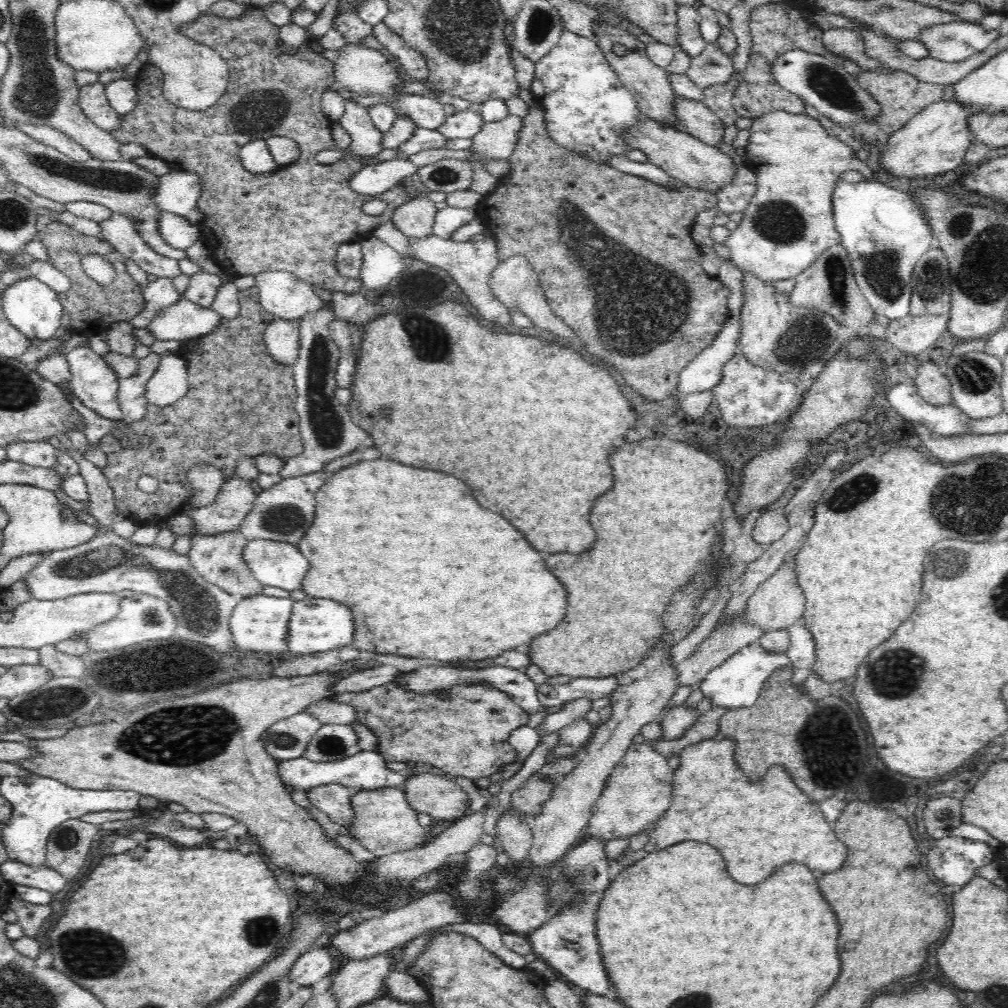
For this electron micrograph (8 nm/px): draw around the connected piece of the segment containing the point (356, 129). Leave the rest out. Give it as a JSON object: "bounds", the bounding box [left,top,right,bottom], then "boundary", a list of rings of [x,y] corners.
{"bounds":[315,100,383,165],"boundary":[[[351,100],[346,102],[344,116],[339,124],[351,136],[351,143],[345,149],[318,151],[315,159],[323,165],[331,165],[344,156],[373,156],[382,149],[383,134],[374,126],[368,109]]]}

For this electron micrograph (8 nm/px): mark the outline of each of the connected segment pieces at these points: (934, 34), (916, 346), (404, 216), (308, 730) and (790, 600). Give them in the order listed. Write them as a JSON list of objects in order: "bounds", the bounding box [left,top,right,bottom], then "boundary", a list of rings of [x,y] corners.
[{"bounds":[920,21,1000,62],"boundary":[[[964,21],[951,22],[948,25],[930,26],[920,32],[920,42],[929,50],[929,56],[943,60],[944,62],[960,62],[974,54],[986,50],[991,42],[1000,35],[1000,30],[986,31],[978,23],[966,23]]]},{"bounds":[885,315,949,354],"boundary":[[[949,315],[912,316],[892,320],[886,328],[885,342],[906,354],[920,354],[932,348],[948,328]]]},{"bounds":[391,197,438,238],"boundary":[[[420,197],[397,206],[391,218],[396,231],[404,233],[408,238],[432,235],[438,212],[434,204],[428,197]]]},{"bounds":[263,711,323,762],"boundary":[[[308,711],[272,724],[263,737],[266,751],[279,762],[302,757],[323,724]]]},{"bounds":[745,554,805,633],"boundary":[[[790,554],[784,564],[778,568],[754,591],[747,600],[745,608],[745,622],[759,626],[764,633],[772,630],[782,630],[792,624],[796,624],[803,618],[805,611],[805,596],[800,585],[797,583],[797,572],[795,572],[795,555]]]}]

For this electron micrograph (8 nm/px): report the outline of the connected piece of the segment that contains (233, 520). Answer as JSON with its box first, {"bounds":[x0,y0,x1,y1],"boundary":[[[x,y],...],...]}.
{"bounds":[186,475,256,535],"boundary":[[[232,475],[223,482],[217,499],[212,504],[194,508],[186,515],[195,520],[195,535],[231,531],[242,524],[246,514],[252,510],[256,497],[250,481]]]}

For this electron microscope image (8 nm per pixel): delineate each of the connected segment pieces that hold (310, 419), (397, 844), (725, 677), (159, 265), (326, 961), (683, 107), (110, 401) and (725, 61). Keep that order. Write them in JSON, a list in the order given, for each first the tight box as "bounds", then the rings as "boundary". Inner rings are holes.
[{"bounds":[279,307,368,478],"boundary":[[[331,307],[308,312],[300,322],[300,351],[293,365],[293,377],[297,398],[295,411],[299,414],[299,431],[303,440],[303,451],[291,459],[285,459],[279,475],[285,478],[324,471],[335,458],[340,458],[368,444],[368,433],[352,421],[349,405],[338,403],[335,398],[336,368],[341,358],[341,349],[331,338],[329,325],[336,319]]]},{"bounds":[347,787,432,857],"boundary":[[[401,787],[356,791],[352,795],[352,807],[354,822],[347,828],[348,835],[376,857],[413,850],[432,840],[429,828],[424,828],[418,823],[418,812],[410,807]]]},{"bounds":[698,641,790,710],"boundary":[[[756,641],[741,648],[720,666],[713,668],[698,686],[713,707],[721,706],[727,710],[748,708],[756,704],[768,677],[772,676],[777,668],[786,665],[790,665],[790,659],[786,653],[768,652],[760,646],[759,641]]]},{"bounds":[99,212,183,278],"boundary":[[[113,212],[109,219],[100,222],[99,225],[103,239],[122,256],[133,260],[138,268],[152,278],[174,278],[183,273],[178,260],[154,252],[123,214]]]},{"bounds":[290,948,334,987],"boundary":[[[316,948],[298,957],[294,966],[290,968],[290,980],[294,986],[311,987],[329,976],[334,968],[332,954],[329,948]]]},{"bounds":[674,96,725,146],"boundary":[[[677,96],[674,100],[674,115],[687,132],[700,142],[718,146],[725,134],[725,125],[716,113],[703,101],[688,100]]]},{"bounds":[66,345,122,420],"boundary":[[[89,345],[76,346],[66,355],[71,372],[70,384],[74,396],[78,398],[84,406],[96,411],[103,419],[121,420],[122,407],[119,403],[119,384],[116,371],[106,363],[100,354],[93,352]]]},{"bounds":[686,42,734,90],"boundary":[[[714,42],[714,44],[706,44],[702,54],[691,58],[691,65],[686,73],[696,86],[704,90],[714,84],[726,84],[732,78],[734,70],[731,57],[724,54]]]}]

